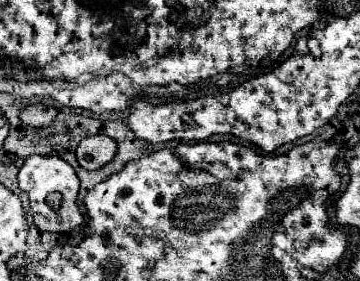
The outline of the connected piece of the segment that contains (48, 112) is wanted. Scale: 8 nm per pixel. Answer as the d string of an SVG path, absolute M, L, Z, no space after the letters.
M36 103L36 105L24 107L20 113L20 119L30 127L46 127L54 121L56 115L58 115L58 111L54 107L46 107L42 103Z

